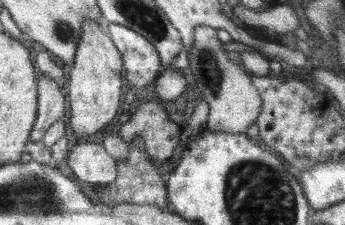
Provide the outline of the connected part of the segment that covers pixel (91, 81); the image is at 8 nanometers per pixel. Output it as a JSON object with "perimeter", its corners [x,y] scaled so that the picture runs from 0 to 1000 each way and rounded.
{"perimeter":[[[249,84],[223,244],[200,320],[206,489],[200,542],[229,631],[249,631],[249,604],[267,609],[267,596],[296,587],[336,507],[354,391],[348,320],[359,293],[348,284],[348,244],[299,107]]]}

